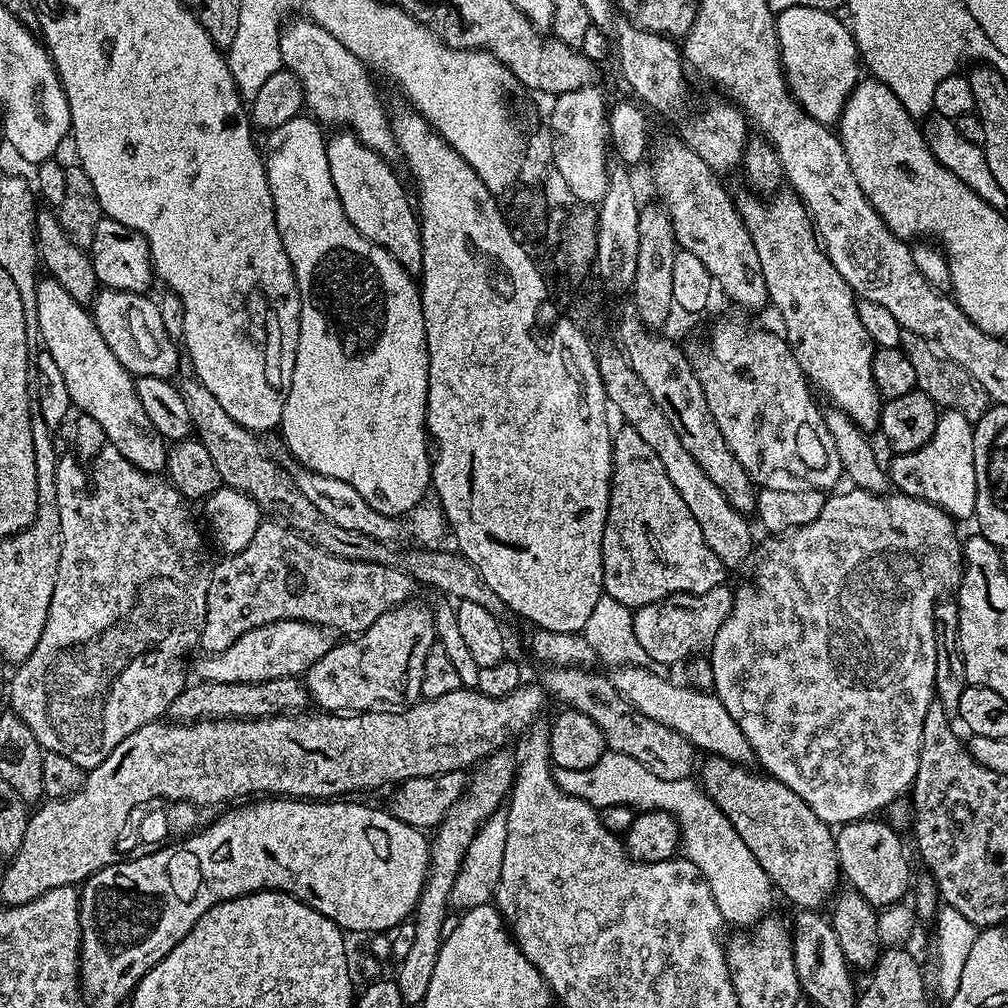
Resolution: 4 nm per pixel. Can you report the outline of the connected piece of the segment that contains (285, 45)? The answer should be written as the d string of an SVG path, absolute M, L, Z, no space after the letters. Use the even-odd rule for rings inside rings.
M299 18L283 25L280 33L280 59L283 67L300 79L307 111L321 125L337 124L340 130L355 134L365 146L379 156L397 155L396 135L392 133L389 109L384 109L380 92L372 85L373 73L334 34L318 26L313 20Z

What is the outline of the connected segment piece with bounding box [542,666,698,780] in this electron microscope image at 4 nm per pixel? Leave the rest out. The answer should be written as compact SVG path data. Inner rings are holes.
M548 666L542 679L542 687L549 697L561 700L561 705L573 708L575 712L586 714L598 730L602 730L605 745L618 754L626 754L634 758L634 762L642 762L650 774L656 774L663 780L687 780L697 767L697 749L691 741L682 738L674 730L646 718L637 712L618 690L614 690L611 679L600 672L588 672L587 667L575 668Z

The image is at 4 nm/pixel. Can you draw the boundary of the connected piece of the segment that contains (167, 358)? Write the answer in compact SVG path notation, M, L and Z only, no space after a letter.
M117 288L97 291L92 313L99 333L113 351L118 362L133 377L162 377L171 379L180 364L180 352L165 324L159 303L143 292L119 292Z

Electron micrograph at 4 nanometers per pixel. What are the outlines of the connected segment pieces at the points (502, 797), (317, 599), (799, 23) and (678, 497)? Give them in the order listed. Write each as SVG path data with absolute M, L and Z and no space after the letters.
M508 750L492 752L485 760L481 760L471 769L465 790L458 798L458 802L454 802L446 818L434 830L428 850L426 878L414 913L414 943L410 945L406 958L399 960L397 968L400 969L394 973L396 985L405 1005L418 1006L426 998L430 974L434 974L434 962L438 962L440 942L446 932L444 919L450 916L448 907L450 890L454 886L456 875L460 872L466 850L479 834L480 827L495 812L501 811L502 805L507 801L512 784L516 780L517 763L517 757L515 755L512 757Z
M265 519L265 524L255 525L254 538L242 549L223 557L220 565L213 567L208 582L206 598L206 622L200 635L199 647L208 654L226 650L242 634L275 620L304 620L308 624L319 624L337 633L359 634L365 632L388 608L409 603L414 587L410 574L385 564L366 560L340 558L322 550L307 536L292 531L287 524L275 519Z
M791 8L776 16L780 64L788 80L788 91L804 111L821 122L839 121L848 95L862 76L856 41L852 39L849 25L838 17L817 8Z
M624 426L621 429L621 432L617 431L612 438L612 489L608 499L608 521L604 527L602 542L600 543L602 546L604 595L635 610L650 602L658 602L662 598L673 596L679 592L692 592L697 596L698 594L706 594L706 590L721 587L725 583L726 569L724 563L718 558L718 554L714 554L714 550L710 550L710 546L706 546L706 542L702 538L702 526L698 526L698 522L694 522L694 514L690 514L686 502L682 502L682 494L678 494L678 490L674 490L674 482L670 482L670 478L666 478L666 470L662 470L662 462L658 462L658 454L654 454L654 450L650 450L650 446L646 446L646 442L642 442L642 438L633 428Z

